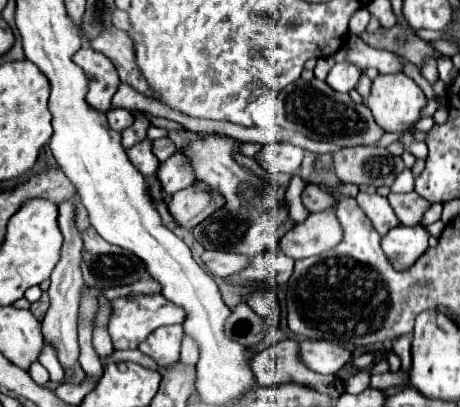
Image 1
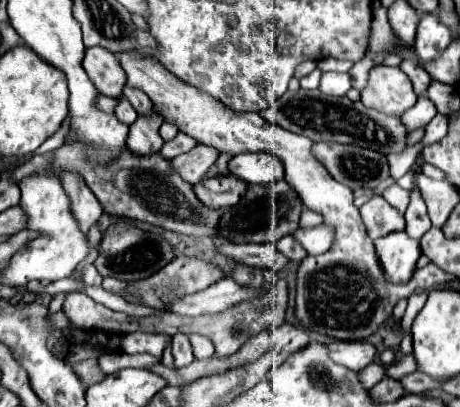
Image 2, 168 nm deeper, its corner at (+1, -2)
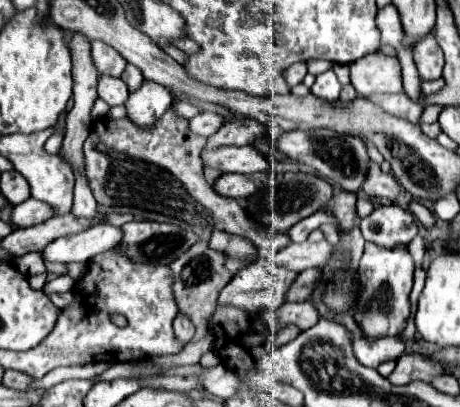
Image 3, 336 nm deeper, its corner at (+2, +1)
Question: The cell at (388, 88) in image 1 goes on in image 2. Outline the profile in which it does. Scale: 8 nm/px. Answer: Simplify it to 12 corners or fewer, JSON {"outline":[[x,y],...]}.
{"outline":[[374,67],[360,101],[400,117],[416,99],[398,67]]}

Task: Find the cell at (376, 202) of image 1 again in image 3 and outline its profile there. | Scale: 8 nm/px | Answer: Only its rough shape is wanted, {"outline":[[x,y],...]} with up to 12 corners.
{"outline":[[381,204],[361,220],[365,240],[407,246],[419,224],[411,212]]}

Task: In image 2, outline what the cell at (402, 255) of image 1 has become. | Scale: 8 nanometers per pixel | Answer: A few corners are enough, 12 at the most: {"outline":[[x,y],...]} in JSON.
{"outline":[[406,231],[374,241],[384,277],[406,283],[422,255]]}

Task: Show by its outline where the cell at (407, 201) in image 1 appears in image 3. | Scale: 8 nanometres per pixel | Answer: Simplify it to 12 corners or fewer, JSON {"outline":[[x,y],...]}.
{"outline":[[369,160],[363,192],[393,200],[401,192],[391,174]]}

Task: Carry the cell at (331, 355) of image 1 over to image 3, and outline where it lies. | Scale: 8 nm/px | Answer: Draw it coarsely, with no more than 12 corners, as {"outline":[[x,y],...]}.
{"outline":[[359,338],[353,342],[361,364],[377,368],[405,352],[401,338]]}

